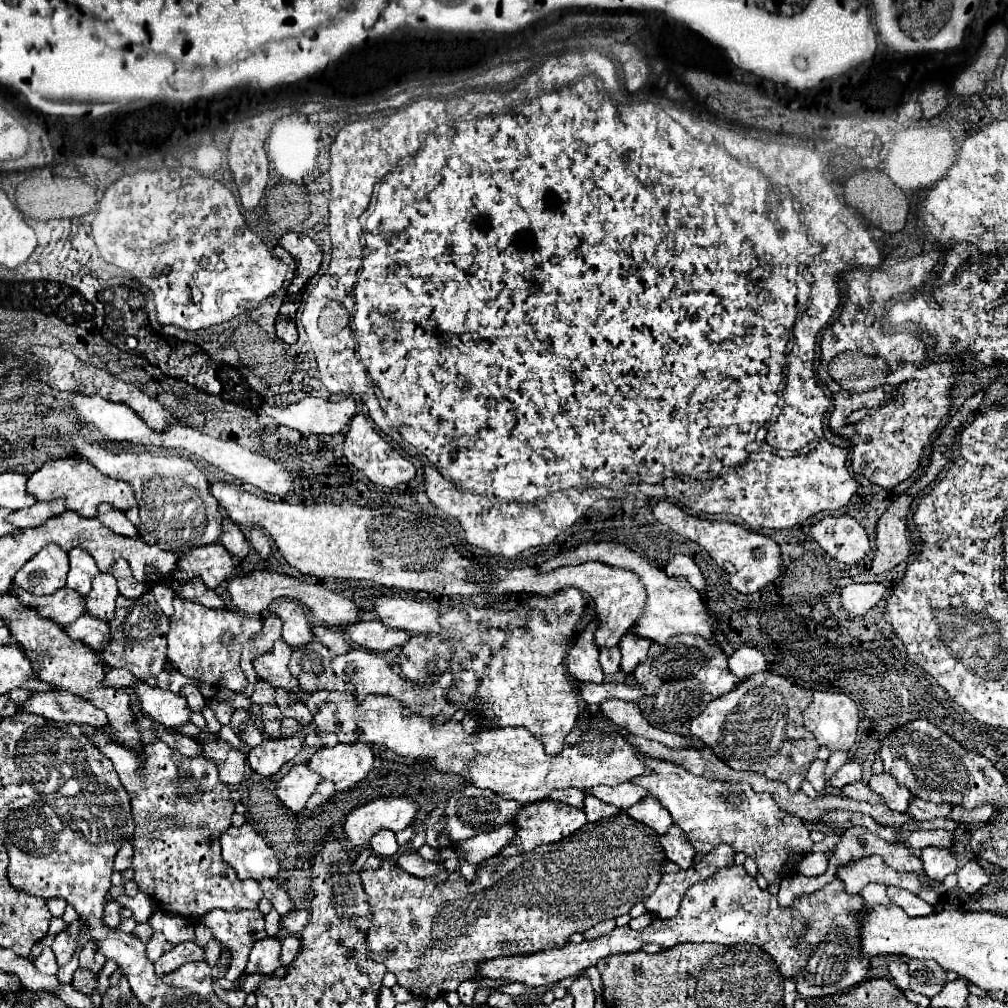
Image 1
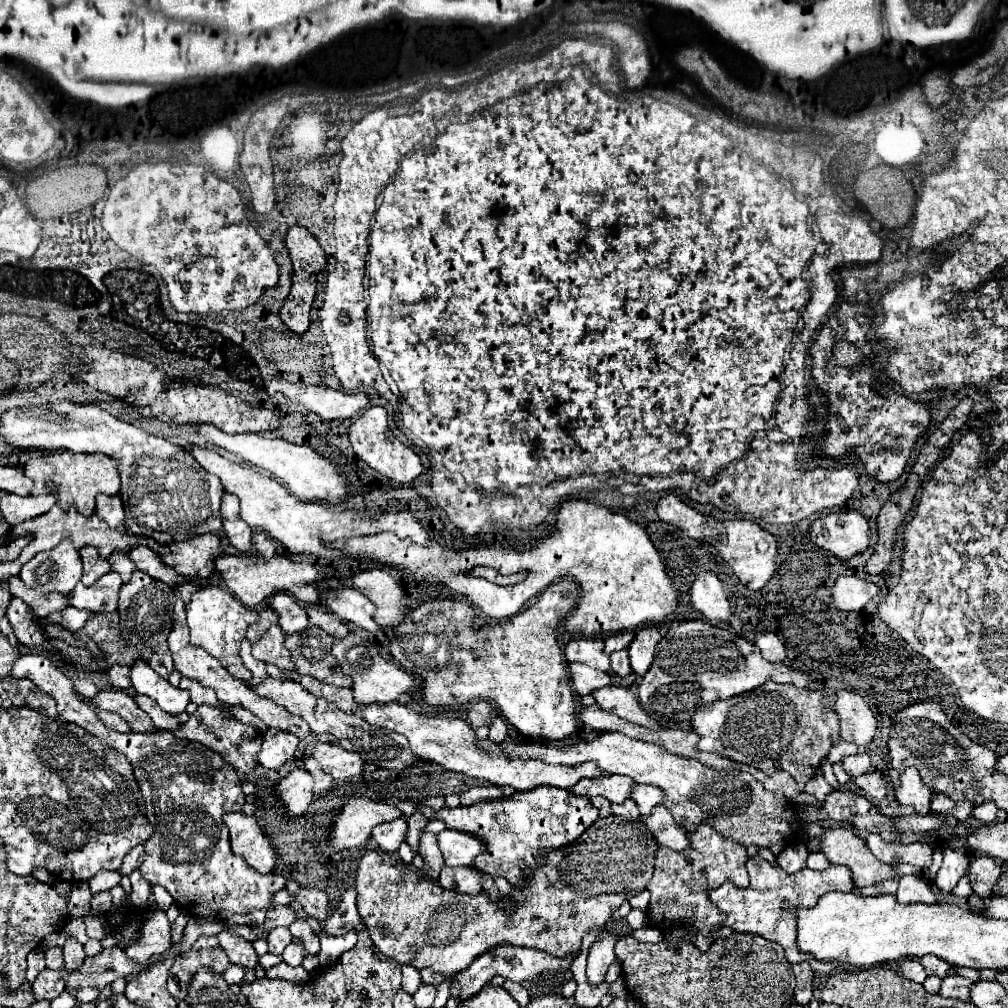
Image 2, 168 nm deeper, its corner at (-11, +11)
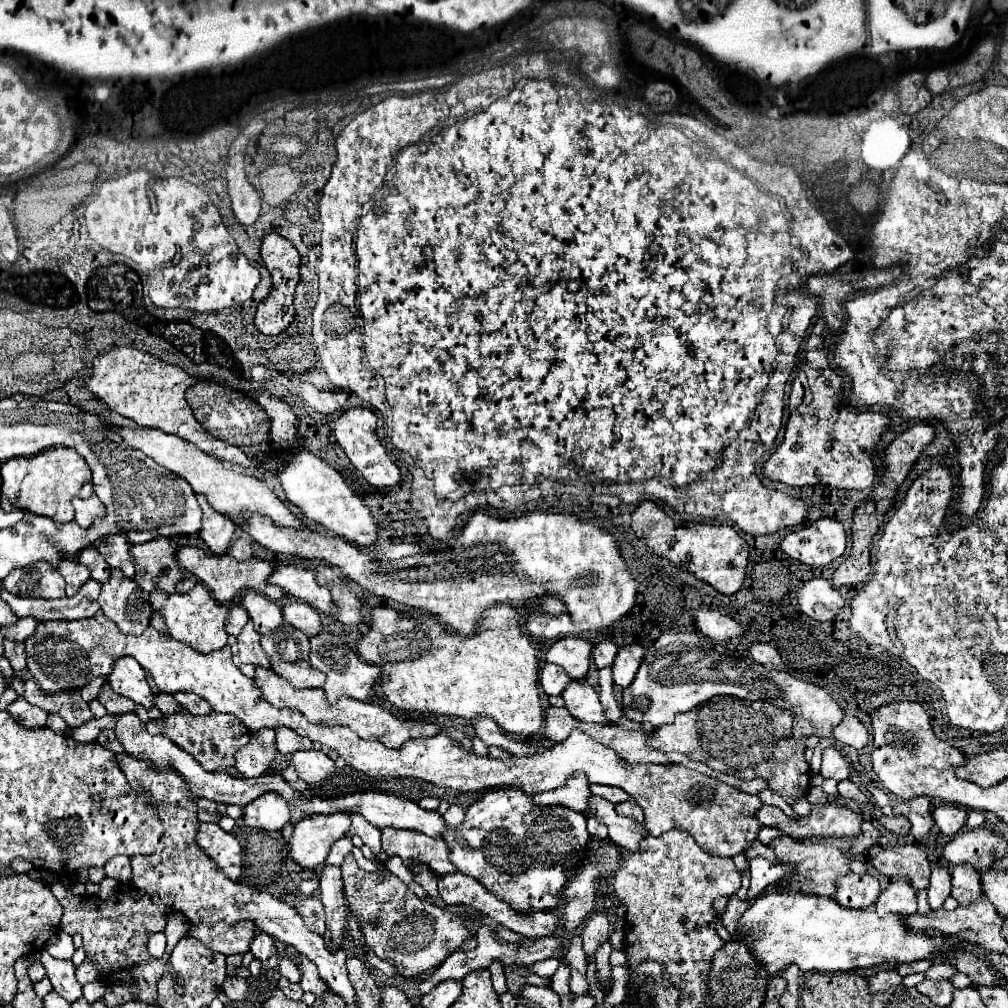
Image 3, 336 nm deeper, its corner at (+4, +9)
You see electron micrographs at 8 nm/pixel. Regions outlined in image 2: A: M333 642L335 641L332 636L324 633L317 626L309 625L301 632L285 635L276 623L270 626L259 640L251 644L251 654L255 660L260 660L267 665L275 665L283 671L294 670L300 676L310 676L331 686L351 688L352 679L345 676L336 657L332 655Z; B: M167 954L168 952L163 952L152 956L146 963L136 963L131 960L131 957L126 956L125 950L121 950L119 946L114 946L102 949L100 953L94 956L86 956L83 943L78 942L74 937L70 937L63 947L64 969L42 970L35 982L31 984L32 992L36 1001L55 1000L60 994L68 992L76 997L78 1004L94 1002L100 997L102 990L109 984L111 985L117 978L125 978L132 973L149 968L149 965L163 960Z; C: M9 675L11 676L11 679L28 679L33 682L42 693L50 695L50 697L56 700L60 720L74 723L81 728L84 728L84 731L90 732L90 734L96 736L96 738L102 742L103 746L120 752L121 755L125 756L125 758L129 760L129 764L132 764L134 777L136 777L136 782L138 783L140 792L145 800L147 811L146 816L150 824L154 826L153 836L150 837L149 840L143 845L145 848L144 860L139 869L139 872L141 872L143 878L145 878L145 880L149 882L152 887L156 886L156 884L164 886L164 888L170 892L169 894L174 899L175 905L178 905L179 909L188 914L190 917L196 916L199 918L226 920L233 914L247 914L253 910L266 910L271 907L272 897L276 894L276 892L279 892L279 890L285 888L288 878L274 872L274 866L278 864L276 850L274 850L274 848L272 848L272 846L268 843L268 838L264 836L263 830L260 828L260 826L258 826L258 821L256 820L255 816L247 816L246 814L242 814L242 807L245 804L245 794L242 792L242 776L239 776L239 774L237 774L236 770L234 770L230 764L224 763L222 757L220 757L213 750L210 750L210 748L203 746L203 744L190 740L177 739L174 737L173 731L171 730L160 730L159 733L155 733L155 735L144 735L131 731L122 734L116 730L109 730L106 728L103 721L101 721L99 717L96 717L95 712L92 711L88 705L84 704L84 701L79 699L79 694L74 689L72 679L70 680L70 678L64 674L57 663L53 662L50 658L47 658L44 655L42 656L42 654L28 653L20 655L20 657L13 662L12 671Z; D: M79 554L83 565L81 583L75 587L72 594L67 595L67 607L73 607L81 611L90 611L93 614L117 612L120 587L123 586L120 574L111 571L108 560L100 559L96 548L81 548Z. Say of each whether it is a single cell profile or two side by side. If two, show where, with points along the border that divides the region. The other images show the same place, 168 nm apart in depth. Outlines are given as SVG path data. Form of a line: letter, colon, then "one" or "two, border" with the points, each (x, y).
A: two, border (285, 635), (283, 646), (289, 652), (289, 658), (294, 669)
B: two, border (86, 956), (77, 969), (73, 971), (64, 969)
C: two, border (241, 811), (227, 812), (222, 817), (231, 850), (258, 872), (273, 872)
D: two, border (111, 571), (104, 573), (90, 585), (80, 583)

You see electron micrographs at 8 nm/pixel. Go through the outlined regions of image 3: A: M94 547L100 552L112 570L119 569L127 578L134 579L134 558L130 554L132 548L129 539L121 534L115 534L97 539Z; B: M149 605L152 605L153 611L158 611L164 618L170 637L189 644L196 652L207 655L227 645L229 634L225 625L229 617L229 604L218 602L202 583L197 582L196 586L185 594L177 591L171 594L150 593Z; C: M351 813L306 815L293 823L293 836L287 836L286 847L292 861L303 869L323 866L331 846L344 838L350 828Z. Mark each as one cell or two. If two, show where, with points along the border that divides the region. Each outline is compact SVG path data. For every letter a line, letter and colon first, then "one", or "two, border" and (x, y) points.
A: one
B: one
C: one

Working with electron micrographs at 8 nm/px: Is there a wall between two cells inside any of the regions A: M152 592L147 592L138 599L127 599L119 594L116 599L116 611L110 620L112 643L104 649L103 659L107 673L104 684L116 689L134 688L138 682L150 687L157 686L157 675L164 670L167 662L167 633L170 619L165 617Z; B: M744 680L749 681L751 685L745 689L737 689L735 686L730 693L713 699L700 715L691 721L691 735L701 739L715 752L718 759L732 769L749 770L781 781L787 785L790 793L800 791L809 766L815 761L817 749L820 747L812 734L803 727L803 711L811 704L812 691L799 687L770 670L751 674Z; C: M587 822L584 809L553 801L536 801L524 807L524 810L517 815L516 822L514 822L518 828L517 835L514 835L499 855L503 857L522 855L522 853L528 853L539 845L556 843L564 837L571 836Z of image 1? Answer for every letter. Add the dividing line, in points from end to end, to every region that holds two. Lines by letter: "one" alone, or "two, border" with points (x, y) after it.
A: two, border (107, 669), (109, 667), (127, 668), (140, 681)
B: one
C: one

